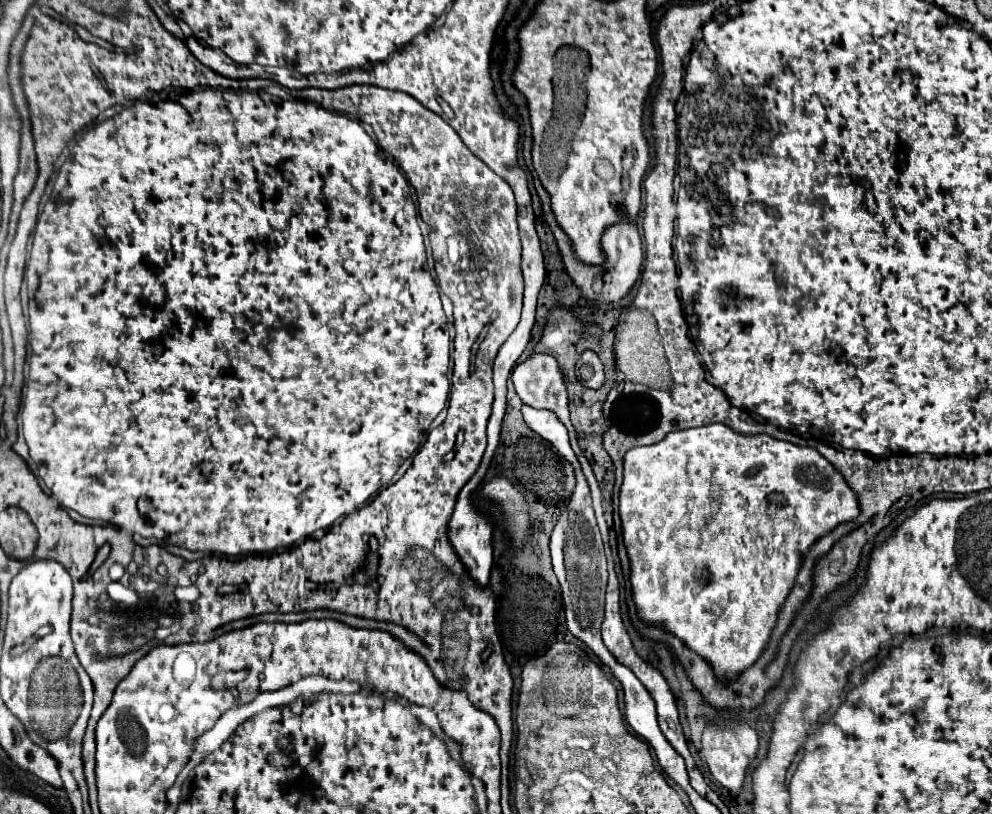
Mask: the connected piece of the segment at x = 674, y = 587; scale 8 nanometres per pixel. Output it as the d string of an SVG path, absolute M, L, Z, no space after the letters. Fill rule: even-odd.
M717 423L717 425L703 425L697 429L673 431L655 445L629 449L625 453L625 473L623 473L623 485L619 491L619 515L621 515L621 527L623 527L623 543L625 543L629 563L631 563L631 591L633 591L637 615L643 623L659 625L667 633L679 637L691 651L695 651L713 667L713 673L717 675L721 683L737 681L739 675L749 665L753 665L759 659L759 653L769 645L771 633L777 625L779 611L795 583L795 577L811 545L817 539L831 533L837 525L857 519L859 511L861 509L859 509L855 491L847 485L841 471L837 471L817 449L793 445L789 441L779 441L765 433L741 435L741 433L735 433L731 427L727 427L725 423ZM779 475L785 475L785 479L779 481ZM767 495L785 495L785 505L781 507L771 505L767 501Z

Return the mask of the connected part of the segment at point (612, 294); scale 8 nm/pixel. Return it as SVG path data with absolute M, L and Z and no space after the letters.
M617 223L609 227L603 235L603 249L607 255L605 265L585 265L581 263L575 255L569 255L569 263L563 263L565 273L571 277L573 285L579 287L581 297L587 301L597 301L597 303L615 303L621 301L635 281L639 279L641 267L644 260L642 239L637 233L637 227L631 223Z

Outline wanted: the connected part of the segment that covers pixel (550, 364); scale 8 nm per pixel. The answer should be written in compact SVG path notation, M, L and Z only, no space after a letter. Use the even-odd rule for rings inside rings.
M537 353L537 355L531 355L527 361L519 363L515 369L513 369L513 385L515 385L515 391L517 395L521 397L521 401L529 407L535 407L535 409L547 409L547 411L553 411L559 421L569 429L569 439L571 439L571 447L575 451L575 455L579 459L585 459L583 457L583 451L579 449L577 445L577 435L575 435L575 429L569 421L569 409L567 409L567 389L565 389L565 383L563 383L563 373L557 365L557 359L551 357L551 355L543 355L543 353Z

